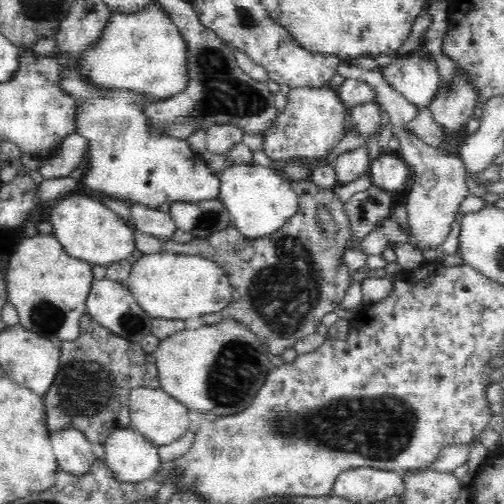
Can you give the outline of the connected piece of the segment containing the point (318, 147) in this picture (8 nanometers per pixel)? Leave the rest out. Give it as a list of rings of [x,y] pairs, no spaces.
[[[334,86],[292,88],[286,110],[277,112],[276,128],[270,134],[266,134],[266,138],[264,138],[264,151],[272,160],[284,160],[284,158],[322,158],[322,156],[328,154],[328,150],[336,142],[341,142],[341,139],[344,137],[348,116],[349,108],[340,100]]]

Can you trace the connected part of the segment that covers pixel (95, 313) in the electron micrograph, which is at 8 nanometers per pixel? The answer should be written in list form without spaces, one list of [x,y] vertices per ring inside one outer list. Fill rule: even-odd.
[[[106,278],[92,281],[87,301],[87,313],[104,328],[112,331],[116,336],[129,340],[130,343],[141,343],[146,336],[152,334],[152,319],[136,302],[125,283],[108,280]]]

